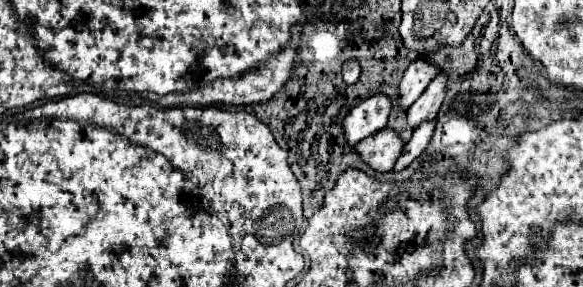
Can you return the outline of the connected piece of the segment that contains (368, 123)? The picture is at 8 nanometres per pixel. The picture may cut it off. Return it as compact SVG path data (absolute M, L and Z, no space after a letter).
M375 94L361 100L351 112L343 118L343 132L349 146L355 146L363 138L383 130L391 112L391 100L385 94Z

